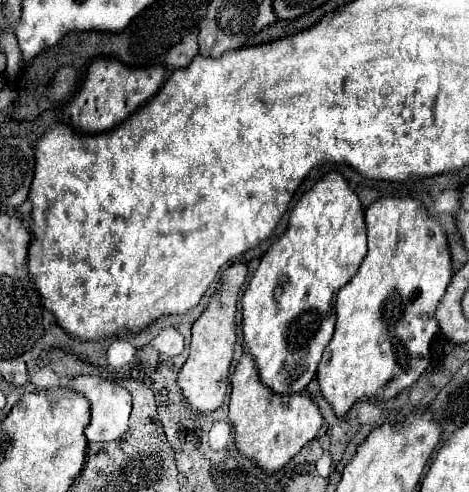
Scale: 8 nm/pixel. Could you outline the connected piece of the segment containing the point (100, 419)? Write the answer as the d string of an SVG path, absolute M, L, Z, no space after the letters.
M79 376L69 382L69 386L75 392L81 392L89 402L91 402L91 422L85 428L85 436L89 442L113 442L119 440L127 432L127 422L129 422L129 412L131 412L131 394L101 376Z

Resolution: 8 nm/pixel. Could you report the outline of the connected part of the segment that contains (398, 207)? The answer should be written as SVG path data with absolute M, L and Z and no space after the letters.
M381 198L379 202L371 204L367 210L365 210L365 224L367 224L367 242L369 242L369 252L359 268L359 272L355 274L355 278L343 286L337 294L337 302L335 302L335 314L337 314L337 322L335 322L335 334L331 338L331 342L327 344L325 352L323 352L323 358L319 362L319 368L317 368L317 380L319 380L319 388L321 388L321 396L331 404L333 412L337 418L345 420L349 410L357 404L357 402L373 402L373 404L379 404L379 402L387 402L387 400L393 400L397 394L401 394L403 390L407 390L429 366L429 344L437 332L437 320L435 320L435 308L437 304L443 300L445 296L445 290L451 282L451 256L449 256L449 248L447 248L447 238L439 226L439 222L427 218L421 202L413 200L413 198Z

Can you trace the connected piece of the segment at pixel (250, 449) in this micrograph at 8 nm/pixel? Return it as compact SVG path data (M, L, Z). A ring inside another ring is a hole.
M247 354L241 356L231 378L229 420L235 430L235 446L239 454L247 456L267 476L275 474L297 456L323 426L319 406L307 396L307 392L293 396L277 396L269 392L269 388L259 382L257 368Z

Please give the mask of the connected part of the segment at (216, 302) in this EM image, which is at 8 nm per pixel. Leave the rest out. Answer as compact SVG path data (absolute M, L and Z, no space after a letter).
M235 262L231 264L223 274L221 282L215 290L215 294L209 300L209 306L203 310L203 314L193 324L193 338L189 344L189 358L185 360L177 384L181 388L183 400L191 412L191 418L199 418L203 414L211 414L221 408L225 390L227 390L227 378L229 378L229 364L233 358L233 346L235 346L235 310L237 310L237 298L241 284L247 276L247 264Z

